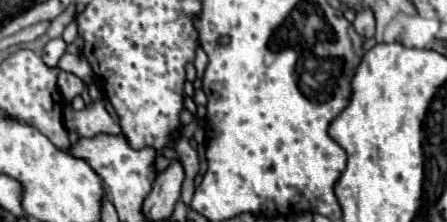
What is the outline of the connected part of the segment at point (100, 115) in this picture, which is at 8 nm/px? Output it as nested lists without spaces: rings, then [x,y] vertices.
[[[102,99],[92,105],[86,105],[82,111],[74,111],[70,105],[64,109],[64,125],[68,131],[76,131],[80,137],[94,137],[100,133],[120,135],[120,125],[104,109]]]

